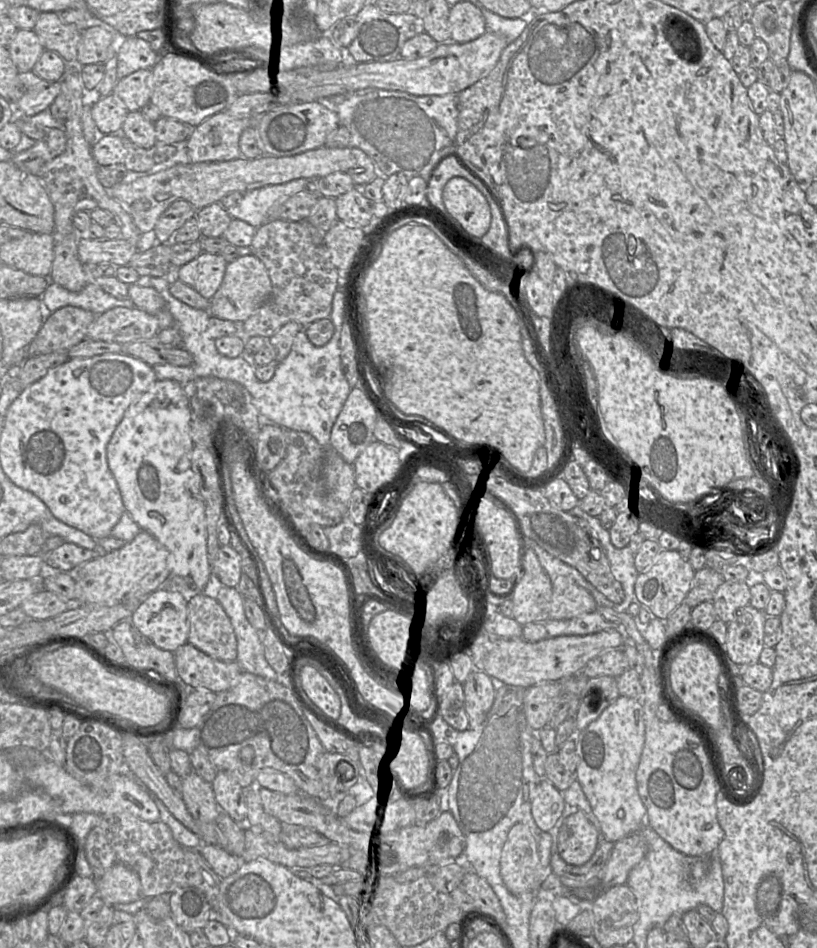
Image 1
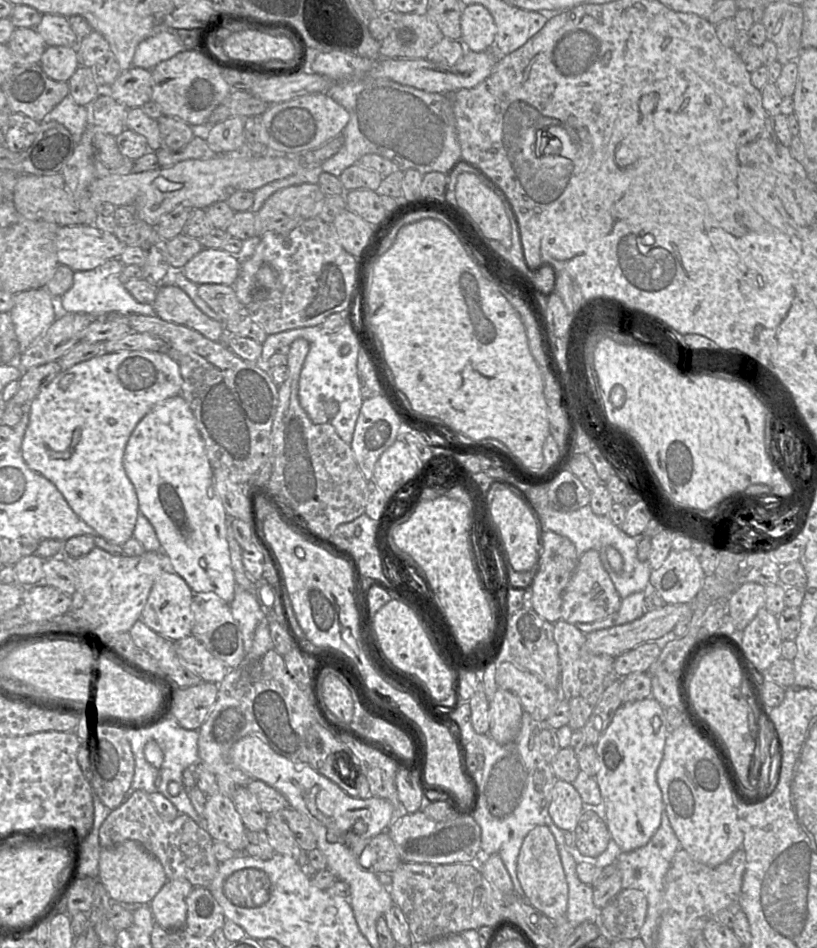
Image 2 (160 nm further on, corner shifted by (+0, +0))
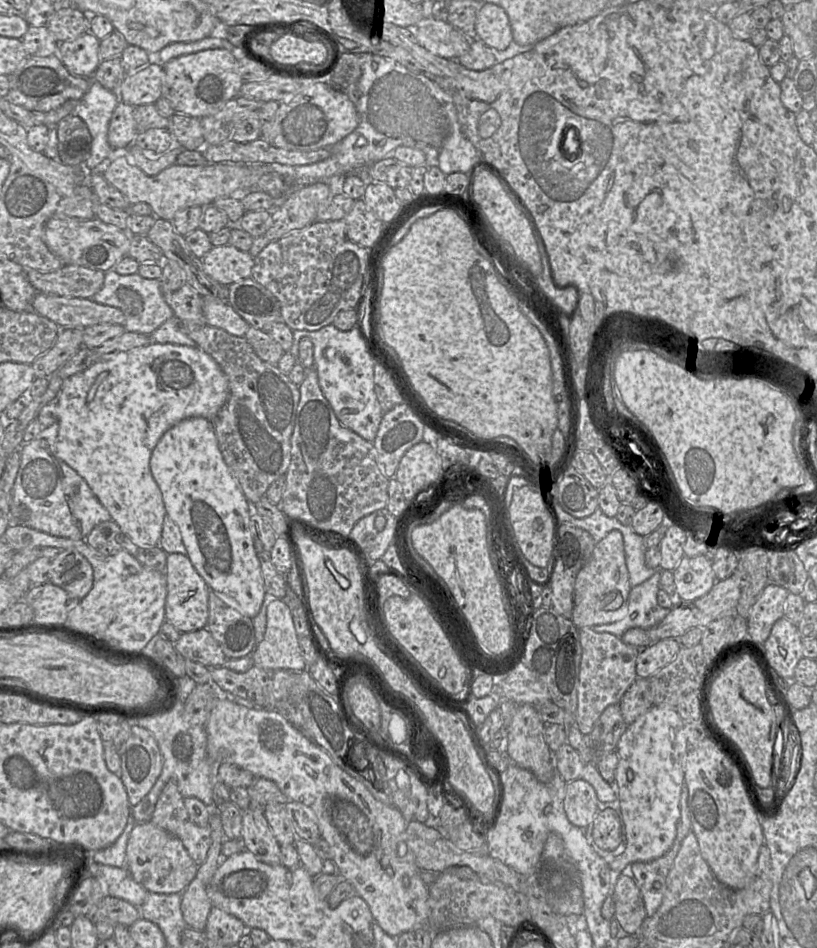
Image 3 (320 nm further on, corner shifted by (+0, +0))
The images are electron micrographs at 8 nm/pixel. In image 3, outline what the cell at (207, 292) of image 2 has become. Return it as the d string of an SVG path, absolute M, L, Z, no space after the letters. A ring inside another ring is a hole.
M251 276L227 286L228 304L250 326L271 336L287 352L293 345L293 330L282 323L275 296Z

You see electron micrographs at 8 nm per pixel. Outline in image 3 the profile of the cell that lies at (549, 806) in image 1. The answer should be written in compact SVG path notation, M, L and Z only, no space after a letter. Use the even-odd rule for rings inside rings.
M579 778L566 783L563 807L567 819L579 828L586 828L597 809L598 799L591 784Z

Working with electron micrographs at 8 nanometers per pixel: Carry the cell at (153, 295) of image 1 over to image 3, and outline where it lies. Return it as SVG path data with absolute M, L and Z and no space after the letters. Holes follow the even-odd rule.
M203 296L203 313L206 324L243 337L249 324L228 304L213 296Z

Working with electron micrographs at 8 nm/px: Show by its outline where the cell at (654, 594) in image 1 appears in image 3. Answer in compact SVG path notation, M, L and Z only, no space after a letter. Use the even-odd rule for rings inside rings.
M705 555L685 556L673 573L677 593L683 602L704 596L717 582L712 561Z

